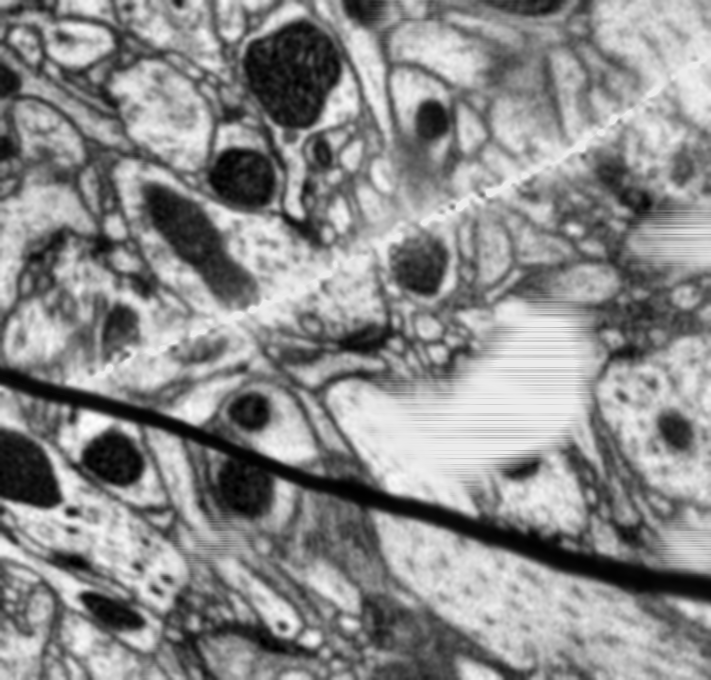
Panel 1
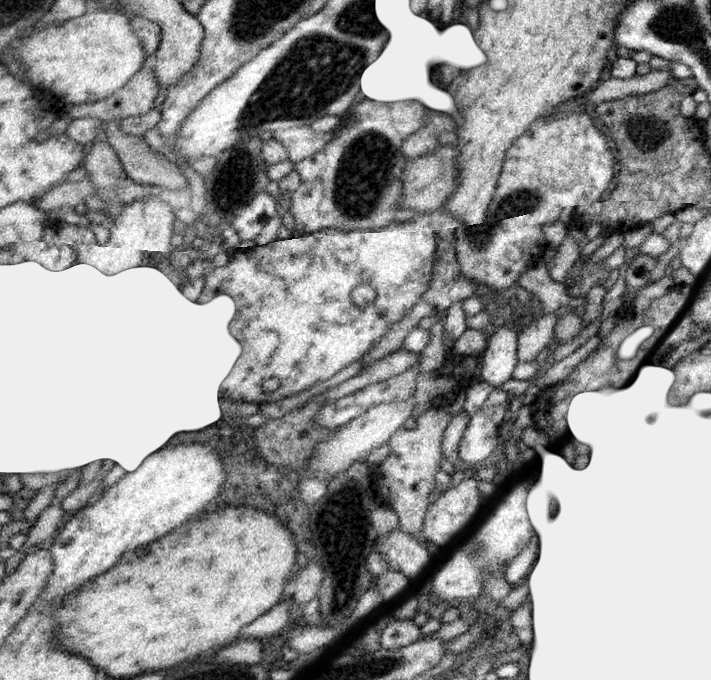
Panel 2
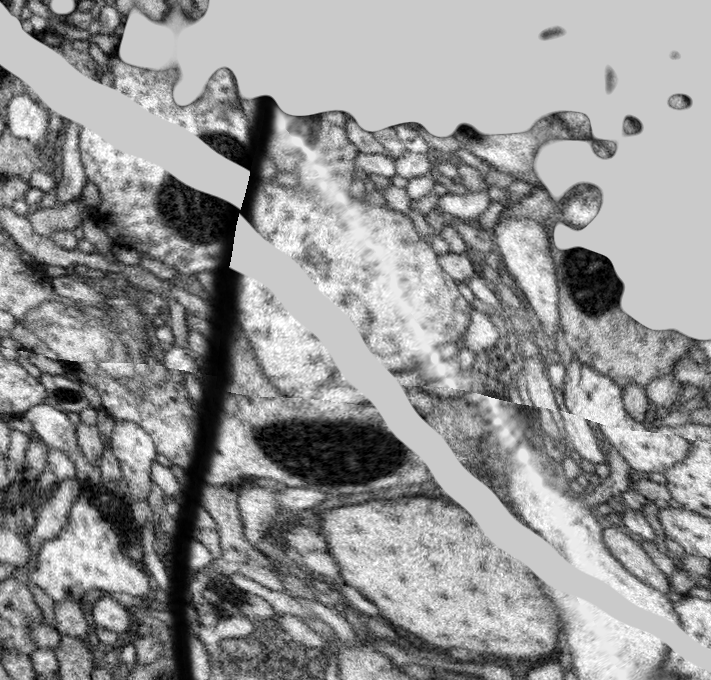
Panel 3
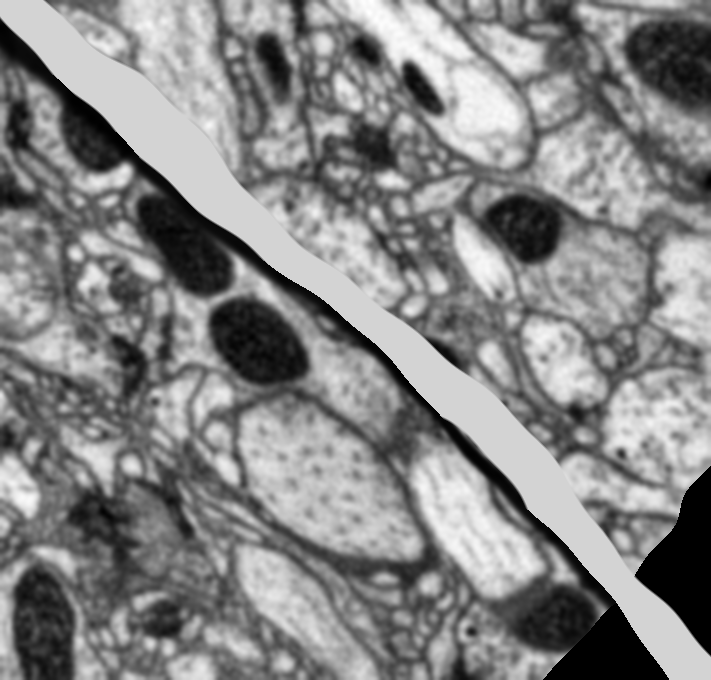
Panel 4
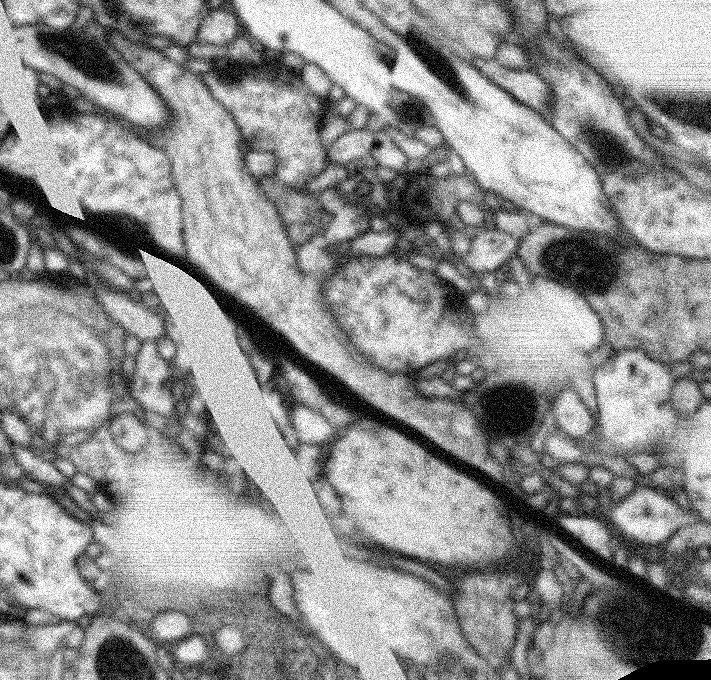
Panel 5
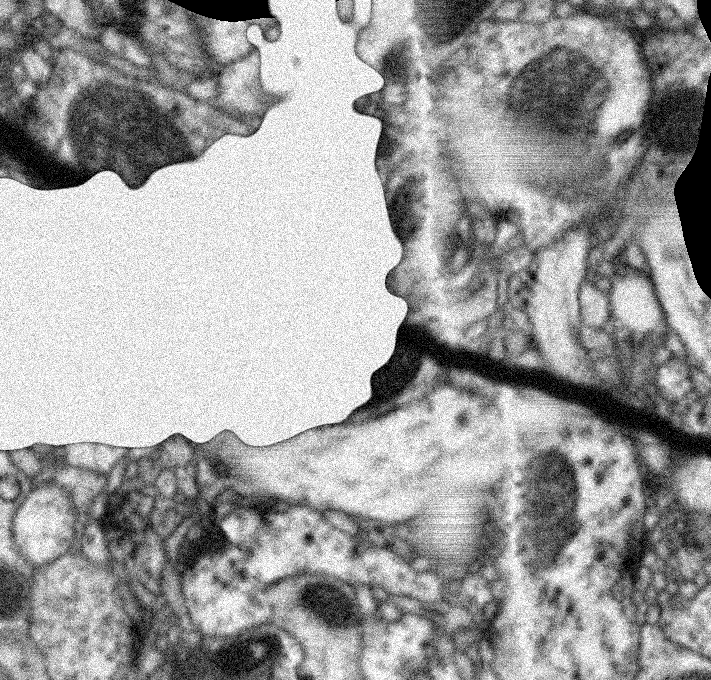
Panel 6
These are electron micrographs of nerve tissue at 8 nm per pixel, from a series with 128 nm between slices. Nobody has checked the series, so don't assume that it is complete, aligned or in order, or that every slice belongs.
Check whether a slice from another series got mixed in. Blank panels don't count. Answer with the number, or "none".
6

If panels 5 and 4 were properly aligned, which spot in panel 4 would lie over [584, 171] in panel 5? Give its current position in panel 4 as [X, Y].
[532, 129]

